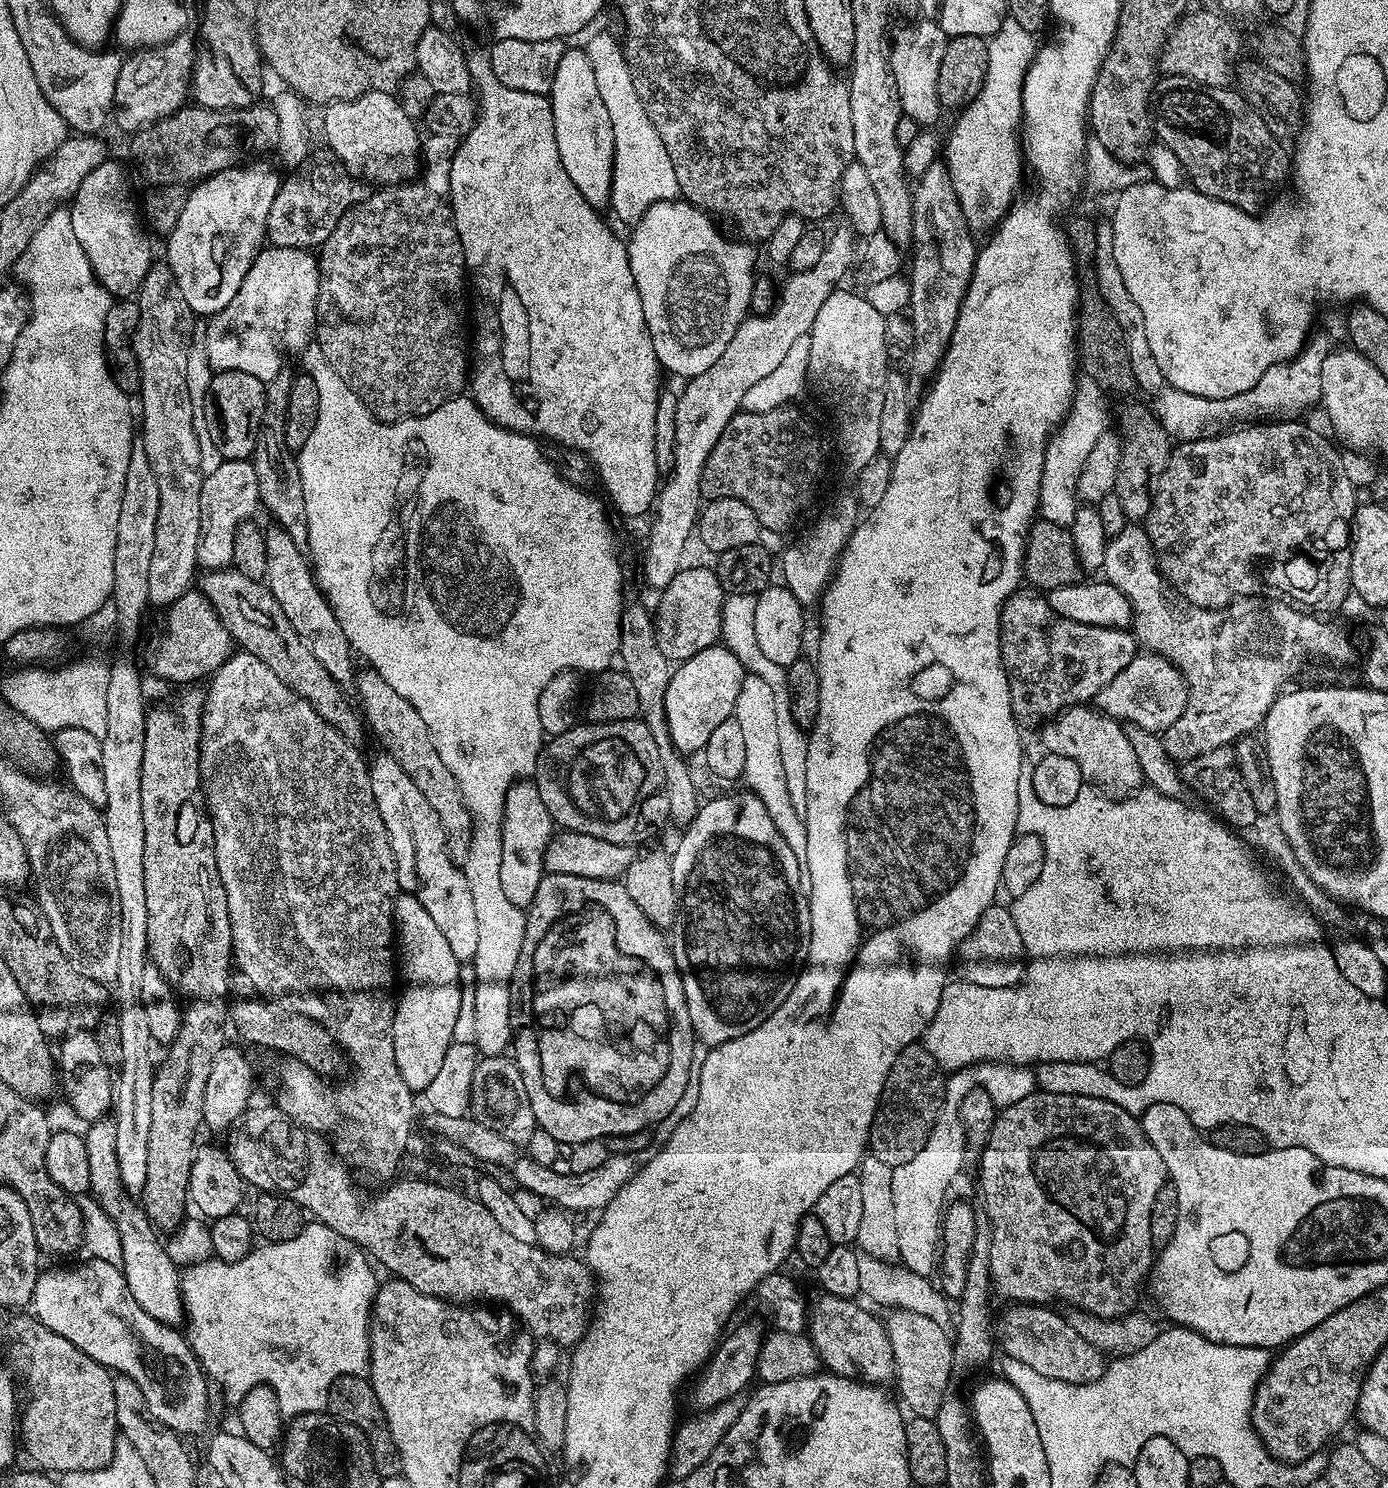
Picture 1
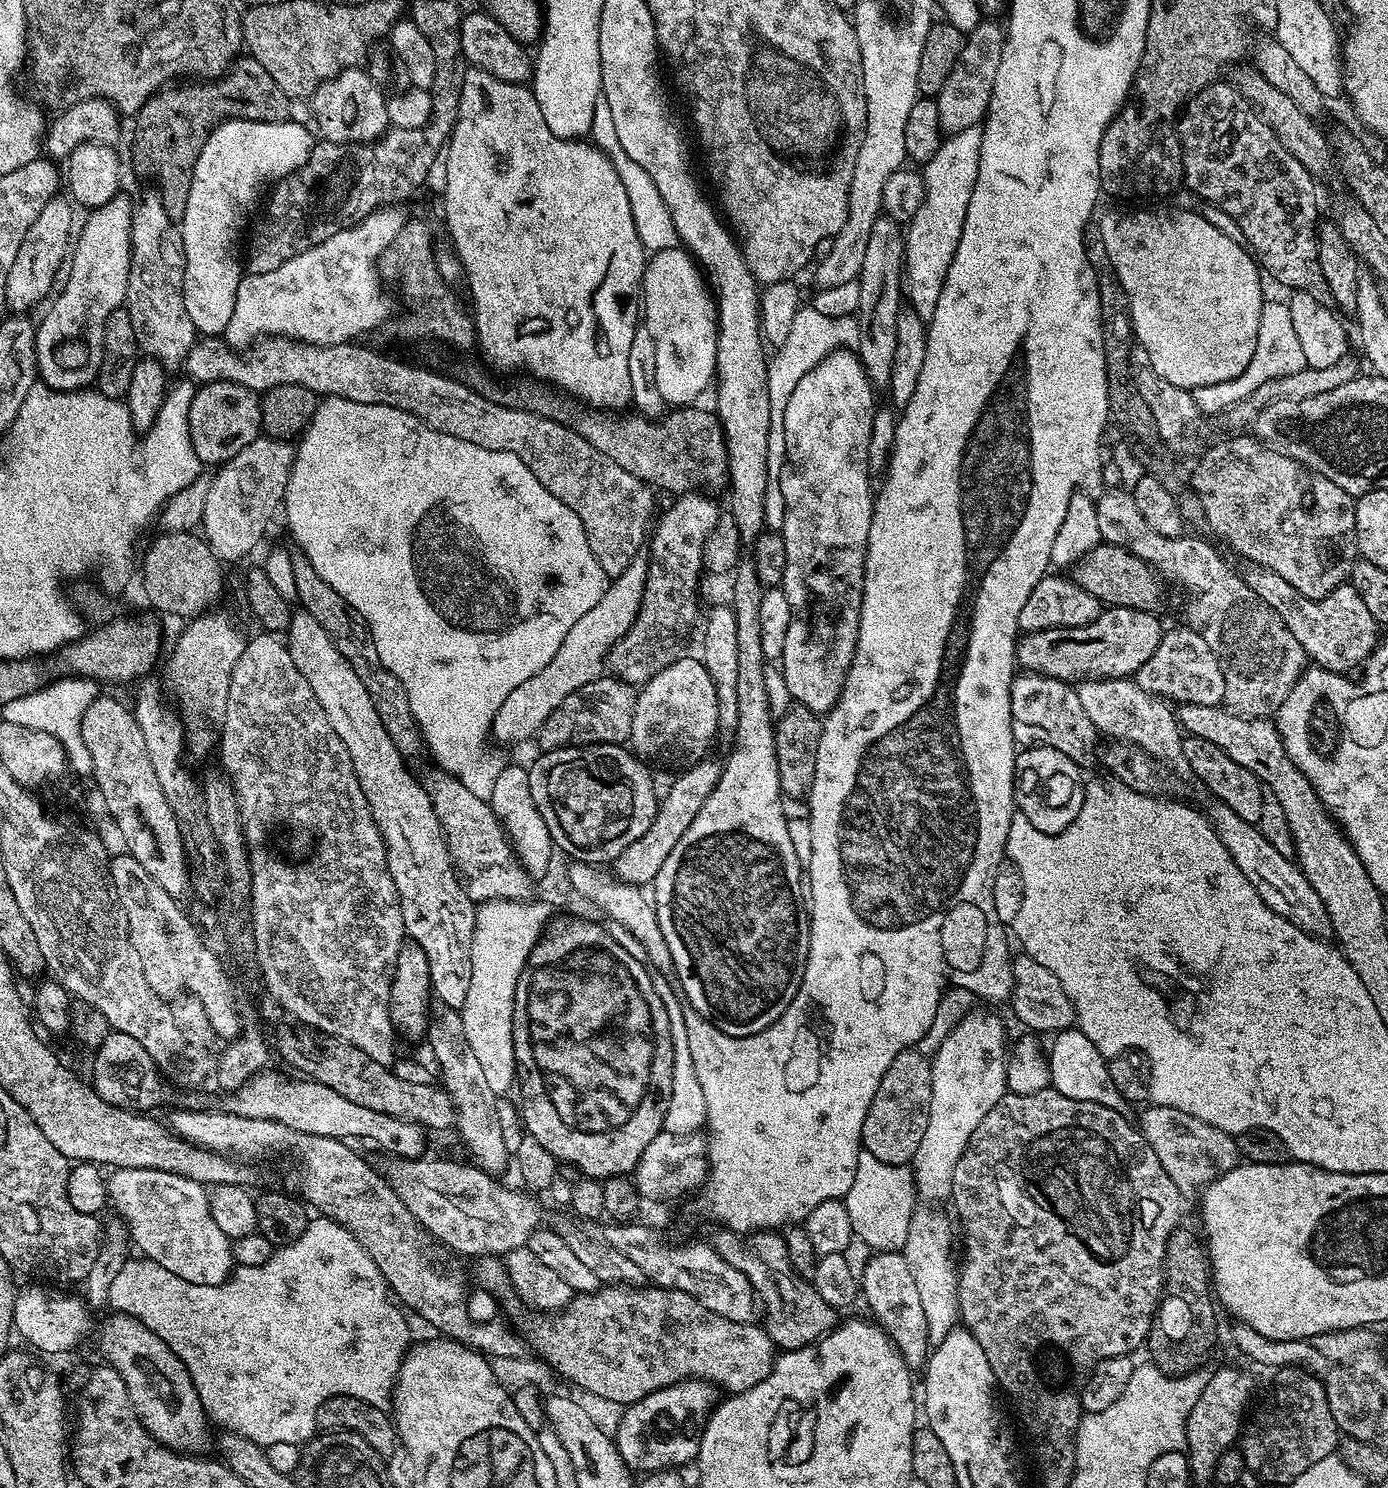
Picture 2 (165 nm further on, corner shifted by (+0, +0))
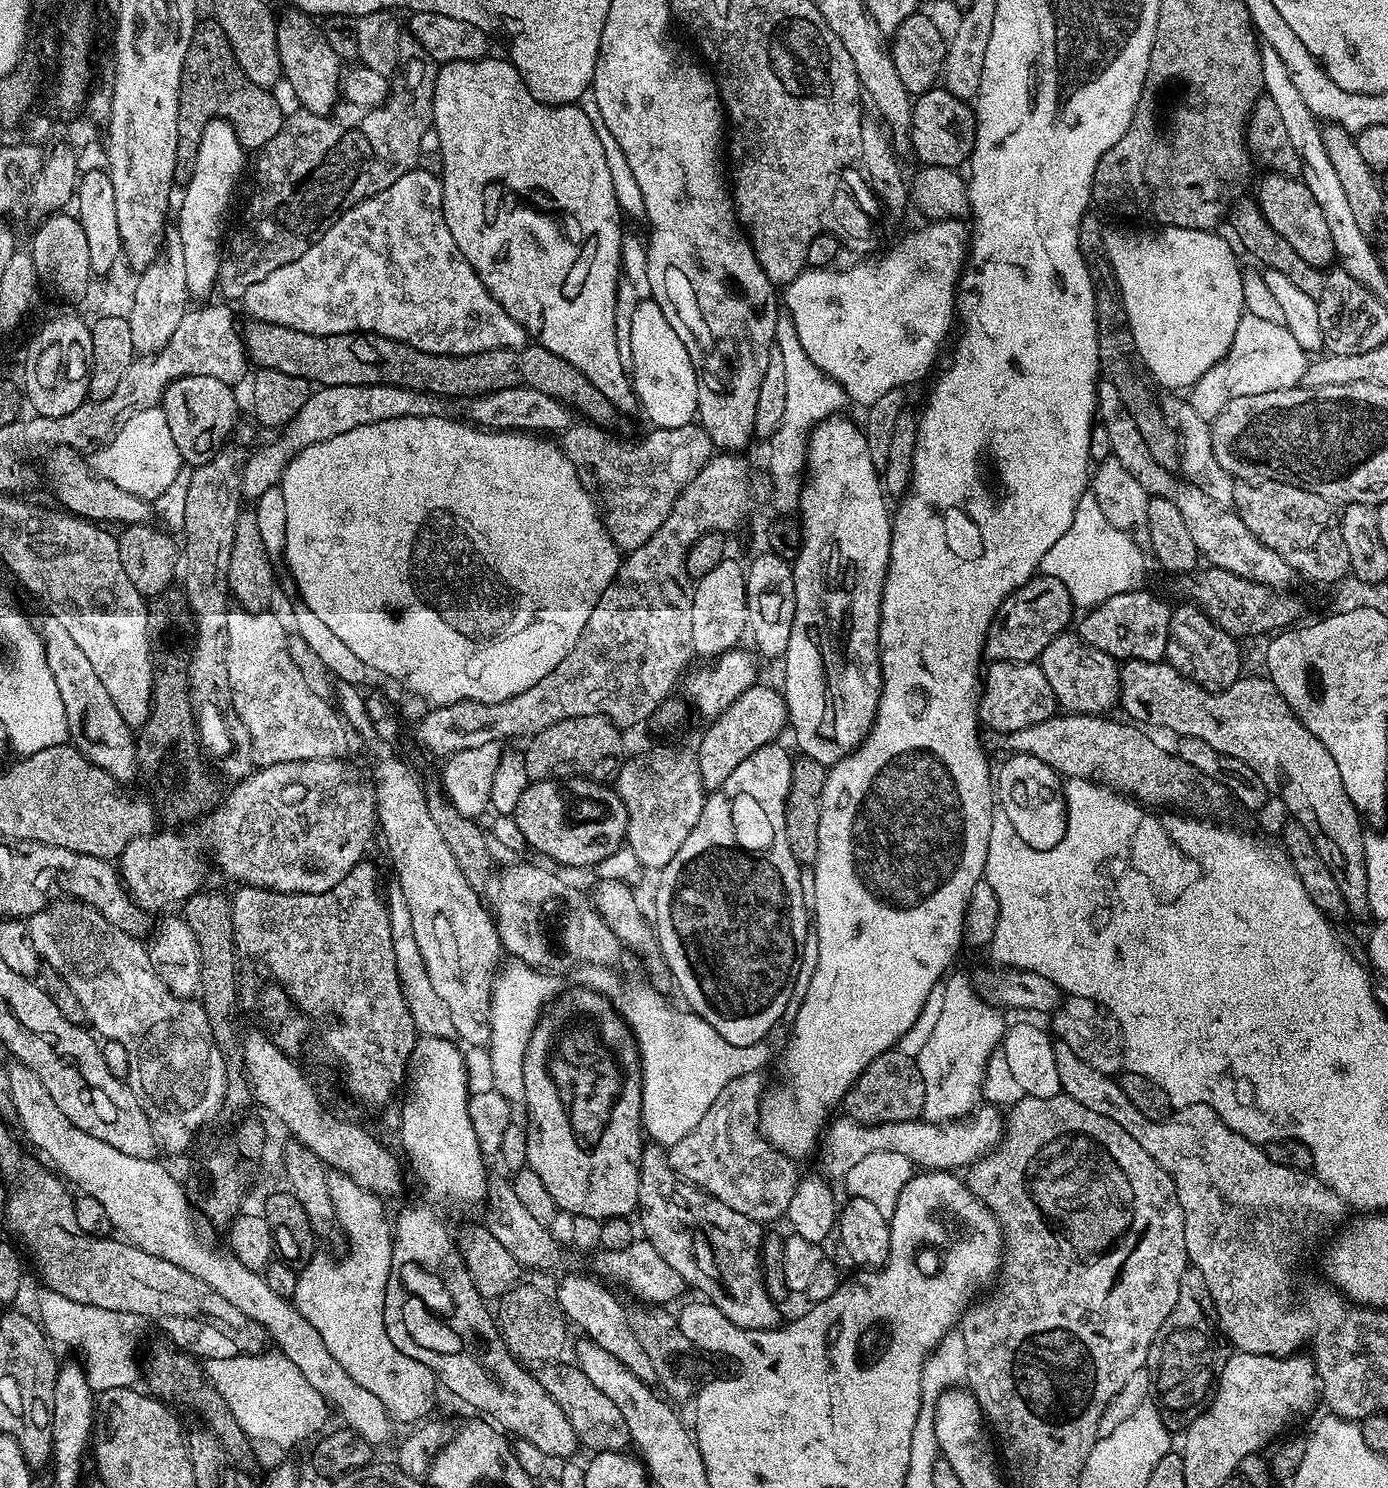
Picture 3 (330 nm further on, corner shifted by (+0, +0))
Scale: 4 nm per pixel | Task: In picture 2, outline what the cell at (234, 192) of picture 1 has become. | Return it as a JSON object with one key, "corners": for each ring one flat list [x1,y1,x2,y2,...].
{"corners":[[233,118,213,128,216,129,209,134,208,141,201,148,199,145,195,153,190,194,182,201,184,221,181,219,178,224,186,258,186,310,197,333,204,338,219,337,230,322,230,314,234,314,234,298,242,275,242,252,232,240,239,238,260,191,302,167,306,158,310,158,314,143,313,129,291,118,283,122]]}

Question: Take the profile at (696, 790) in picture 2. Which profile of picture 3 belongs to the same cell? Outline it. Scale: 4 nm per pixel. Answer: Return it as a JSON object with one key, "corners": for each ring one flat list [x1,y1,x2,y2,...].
{"corners":[[757,682,742,694,738,694,738,698,734,698,734,702,730,702,730,706,726,706,726,710,722,710,722,714,715,717,709,724,712,725,705,730,700,745,696,744,694,749,698,758,702,786,705,793,711,794,719,790,722,782,726,782,726,778,730,778,730,774,734,774,736,767,742,766,742,762,746,762,746,758,750,758,754,750,760,750,762,746,781,739,780,731,788,724,788,707,783,695,777,689,775,692,774,689,767,688,763,682]]}

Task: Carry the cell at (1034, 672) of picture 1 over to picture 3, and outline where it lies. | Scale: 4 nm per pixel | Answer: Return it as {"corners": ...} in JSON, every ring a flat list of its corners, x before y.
{"corners":[[1133,590,1114,594,1114,598,1106,598,1106,602,1100,603,1097,608,1085,611,1080,620,1078,635,1083,643,1091,648,1097,648,1103,652,1109,652,1117,662,1126,660,1145,660,1146,662,1160,662,1165,659,1164,651,1168,645,1168,637,1172,635,1170,618,1172,608,1164,600,1159,600,1152,592,1145,590]]}

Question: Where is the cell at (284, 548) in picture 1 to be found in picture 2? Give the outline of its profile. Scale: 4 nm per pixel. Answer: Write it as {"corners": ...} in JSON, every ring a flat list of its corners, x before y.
{"corners":[[293,611,286,643,294,666,298,666,310,690,314,690,318,706,326,710,334,734,342,738,342,746,346,746,350,762,354,762,354,774,388,850,388,869,398,890,404,931,413,943,422,946,426,962,430,962,432,995,439,1003,459,1010,470,991,471,940,477,905,458,879,434,806,423,783,417,777,415,780,404,765,406,758,390,742,390,734,386,734,386,726,382,726,382,718,378,718,366,686,362,686,350,662,338,654,338,646,334,646,330,634,322,630,314,614]]}

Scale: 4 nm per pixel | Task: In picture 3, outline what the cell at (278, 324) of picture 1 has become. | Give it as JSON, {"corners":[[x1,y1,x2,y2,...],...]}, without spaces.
{"corners":[[417,166,411,172,402,174,402,178,394,182,394,186,386,186,386,190,346,210,346,214,342,214,342,218,338,218,338,222,334,222,334,226,330,226,330,230,326,230,326,234,322,234,322,238,318,238,318,242,314,242,314,246,310,246,310,250,302,254,302,258,266,274,262,282,254,282,254,286,246,290,242,307,249,312,247,315,253,320,265,320,278,326,290,326,290,330,302,330,306,334,329,336,347,332,373,332,414,346,420,352,439,356,469,356,495,348,523,348,530,340,528,331,518,322,514,322,510,314,506,314,504,307,488,293,487,286,482,282,482,278,478,278,474,266,470,266,462,250,458,250,458,242,454,242,454,234,450,234,450,226,446,226,444,185,441,177,437,173,435,176,434,173,427,172,423,166]]}

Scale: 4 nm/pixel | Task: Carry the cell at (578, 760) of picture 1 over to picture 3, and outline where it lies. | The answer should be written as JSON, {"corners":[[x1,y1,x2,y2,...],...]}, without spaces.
{"corners":[[587,778,529,783,514,813,527,847,568,868,595,869,624,843,627,810,615,787]]}

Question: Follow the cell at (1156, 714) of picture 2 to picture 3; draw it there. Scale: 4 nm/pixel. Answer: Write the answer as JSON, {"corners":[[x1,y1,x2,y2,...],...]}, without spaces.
{"corners":[[1061,634,1042,650,1039,658,1039,666,1042,674,1046,674,1046,682,1050,682,1050,688,1054,690,1057,705,1064,704,1069,713,1072,714,1104,714,1107,708,1116,708,1120,698,1120,664,1109,652,1103,652,1097,648,1091,648,1089,644,1083,643,1079,635]]}

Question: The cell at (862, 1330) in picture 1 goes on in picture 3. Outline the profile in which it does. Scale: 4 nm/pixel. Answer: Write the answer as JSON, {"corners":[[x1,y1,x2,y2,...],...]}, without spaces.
{"corners":[[659,1146,645,1147,642,1154,638,1198,638,1217,644,1227,643,1239,652,1243,654,1250,658,1250,663,1260,670,1262,673,1270,678,1270,685,1285,692,1287,693,1284,701,1297,706,1298,709,1304,718,1306,718,1310,722,1310,722,1314,726,1314,726,1318,730,1318,730,1322,739,1328,762,1330,781,1323,777,1301,772,1300,764,1289,764,1275,760,1269,760,1244,764,1241,764,1232,757,1221,746,1218,746,1214,738,1214,738,1210,730,1210,726,1202,718,1202,718,1198,709,1192,703,1192,683,1180,672,1171,665,1149]]}

